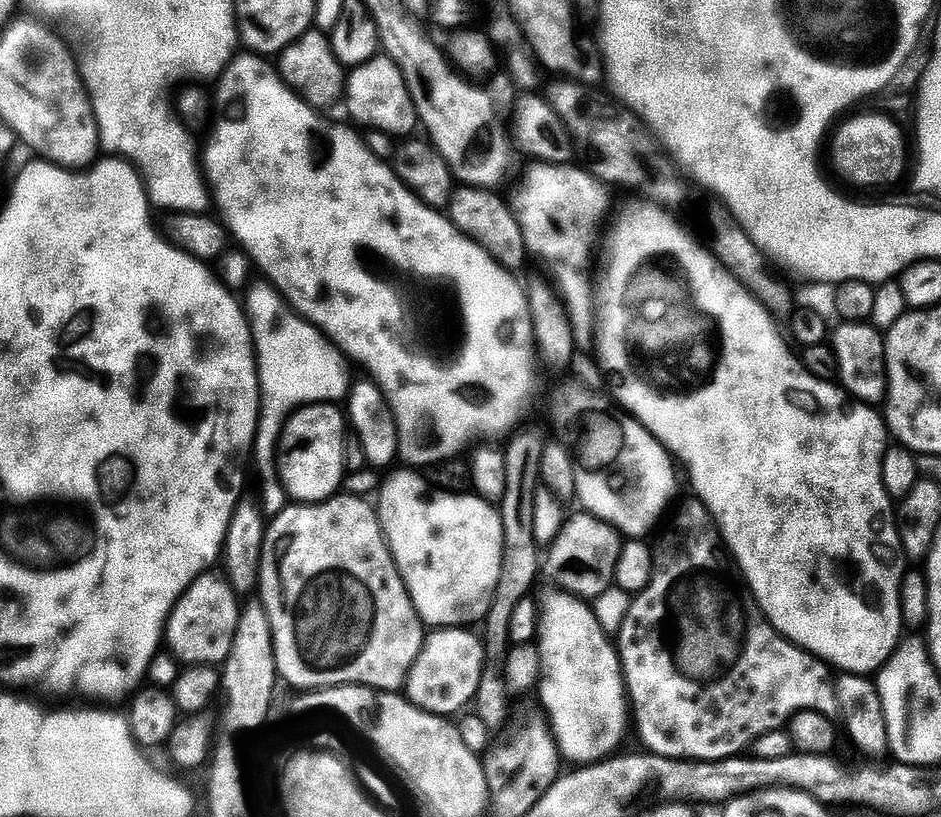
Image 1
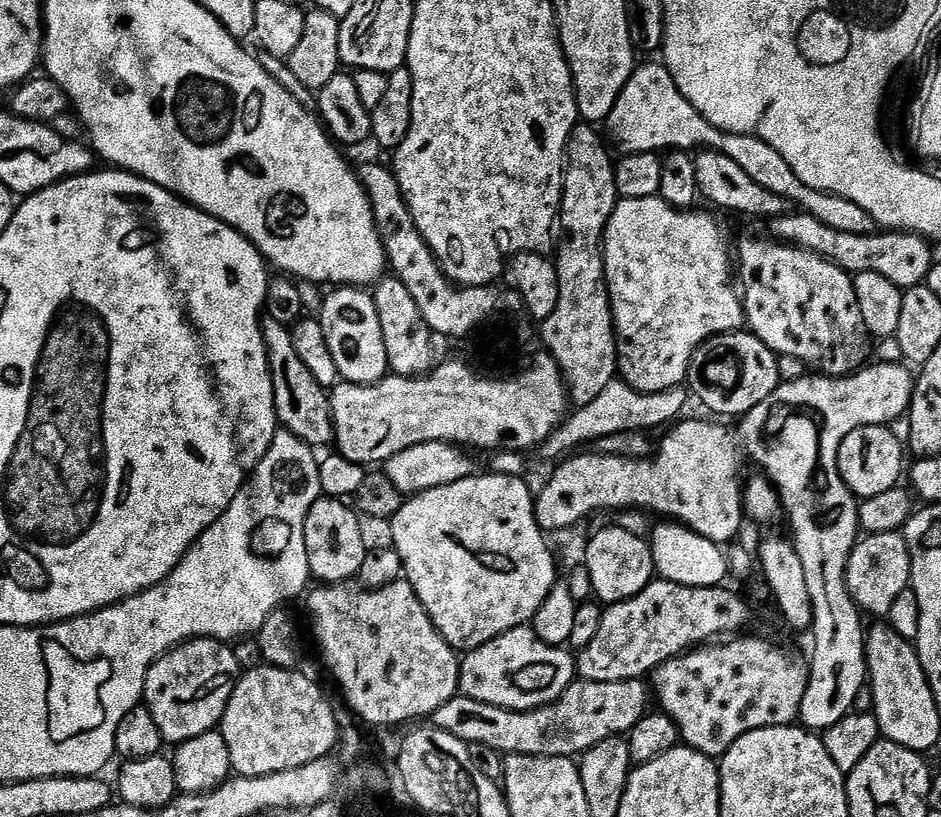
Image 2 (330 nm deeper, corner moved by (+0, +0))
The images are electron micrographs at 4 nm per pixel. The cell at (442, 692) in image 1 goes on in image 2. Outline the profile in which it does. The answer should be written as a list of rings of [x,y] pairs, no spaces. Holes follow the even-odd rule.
[[[532,626],[515,628],[481,648],[475,648],[460,661],[460,692],[478,702],[532,712],[555,704],[567,688],[577,683],[578,660],[567,647],[548,645]]]

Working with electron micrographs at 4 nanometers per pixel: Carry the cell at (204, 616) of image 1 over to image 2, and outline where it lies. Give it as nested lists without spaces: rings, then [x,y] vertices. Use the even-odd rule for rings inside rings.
[[[188,640],[152,663],[146,674],[142,700],[150,714],[154,714],[154,722],[158,722],[165,742],[179,746],[219,725],[241,675],[238,659],[225,641]]]

